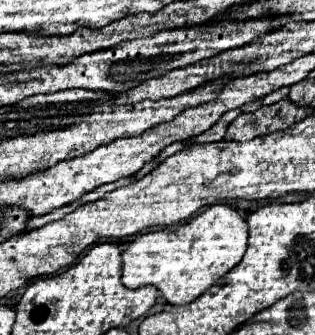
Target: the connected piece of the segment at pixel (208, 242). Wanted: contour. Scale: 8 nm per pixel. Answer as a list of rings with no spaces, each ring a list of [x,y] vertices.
[[[214,204],[186,224],[140,234],[122,252],[122,284],[126,288],[156,286],[170,304],[190,304],[218,278],[228,274],[244,256],[248,226],[226,204]]]

